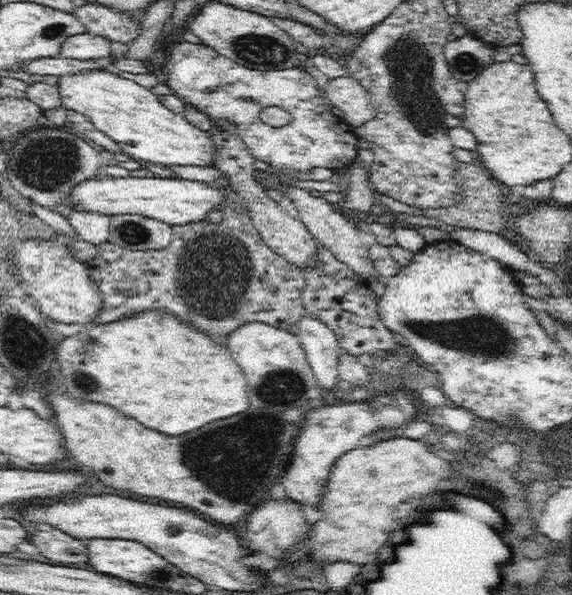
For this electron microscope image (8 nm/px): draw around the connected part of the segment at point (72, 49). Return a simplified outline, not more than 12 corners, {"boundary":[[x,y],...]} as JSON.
{"boundary":[[85,32],[67,37],[60,56],[97,60],[111,55],[111,40]]}

